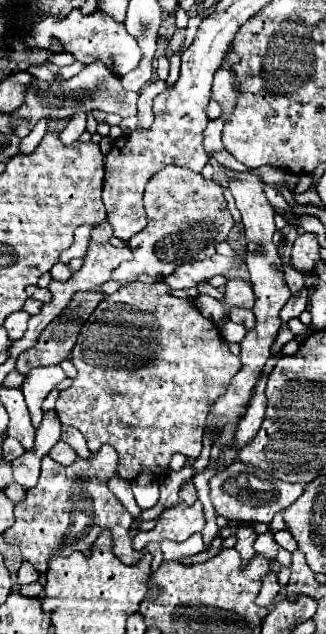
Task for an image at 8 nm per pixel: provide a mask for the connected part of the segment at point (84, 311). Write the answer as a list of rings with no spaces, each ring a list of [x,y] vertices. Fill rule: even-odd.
[[[99,290],[75,294],[73,300],[69,302],[67,310],[65,310],[59,318],[55,318],[55,320],[41,332],[37,344],[35,344],[33,348],[25,350],[23,354],[19,354],[19,358],[17,358],[17,370],[19,370],[19,374],[27,376],[29,370],[33,370],[33,368],[37,368],[37,366],[55,366],[55,364],[63,362],[63,360],[69,356],[69,352],[73,350],[75,340],[77,340],[77,336],[79,336],[79,330],[81,330],[83,322],[91,316],[91,312],[97,308],[97,304],[99,304],[101,300],[103,300],[103,296],[99,294]]]

